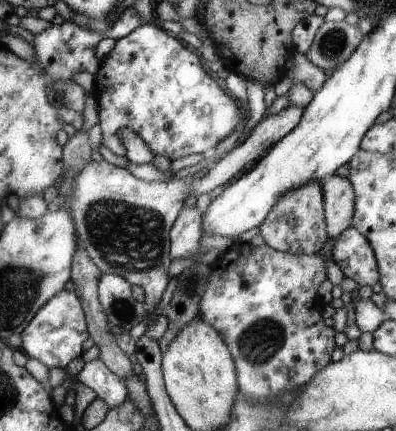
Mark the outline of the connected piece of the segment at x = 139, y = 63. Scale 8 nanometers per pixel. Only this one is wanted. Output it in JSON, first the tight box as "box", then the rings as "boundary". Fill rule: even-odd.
{"box":[98,23,243,160],"boundary":[[[149,23],[137,27],[127,36],[116,40],[115,47],[101,59],[99,67],[98,115],[102,128],[102,144],[111,152],[125,156],[127,149],[120,139],[124,128],[138,134],[154,155],[169,160],[193,153],[211,153],[212,150],[237,126],[241,125],[243,114],[236,98],[231,98],[203,68],[201,58],[191,52],[175,34]]]}

